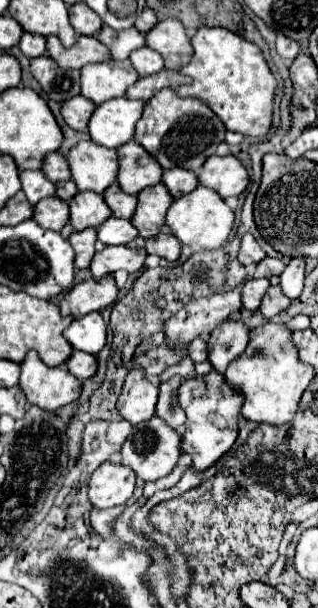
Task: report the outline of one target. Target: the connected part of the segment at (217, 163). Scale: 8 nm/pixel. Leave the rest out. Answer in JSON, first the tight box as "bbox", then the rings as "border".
{"bbox":[198,155,248,199],"border":[[[212,155],[200,167],[198,181],[200,185],[214,189],[222,199],[228,199],[238,197],[246,189],[248,173],[236,157]]]}

